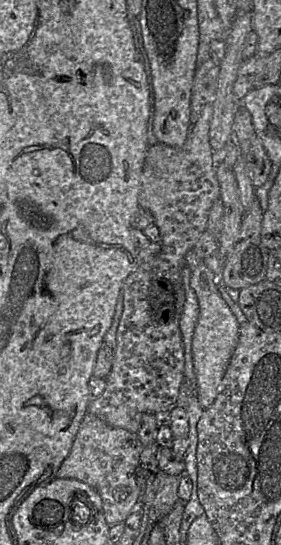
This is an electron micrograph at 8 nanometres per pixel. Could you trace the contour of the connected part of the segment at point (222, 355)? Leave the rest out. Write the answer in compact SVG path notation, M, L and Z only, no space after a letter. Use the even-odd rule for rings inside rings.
M194 249L185 256L186 266L191 271L190 286L199 303L199 316L192 341L194 371L197 378L197 398L202 409L210 407L221 386L222 380L239 337L239 323L222 298L214 283L214 273L204 264Z

